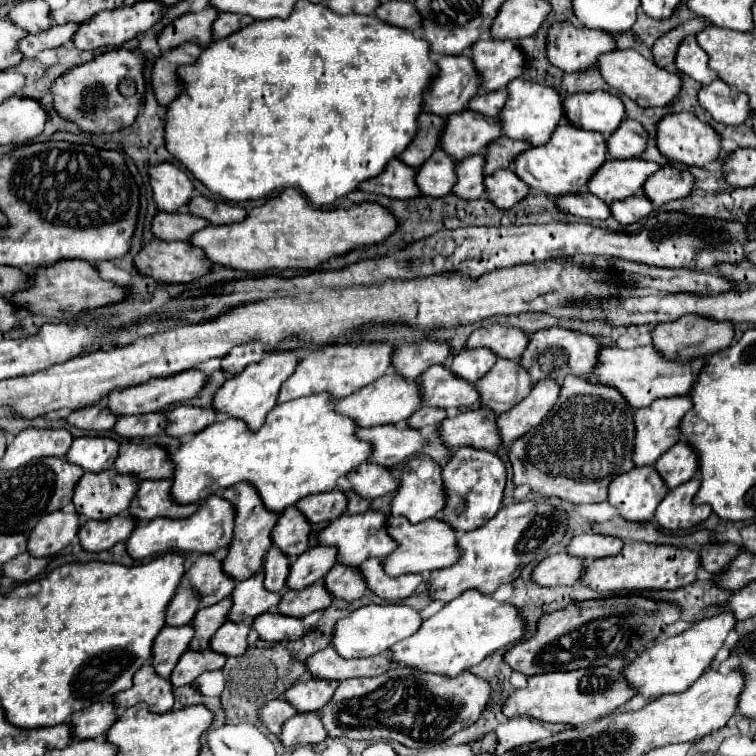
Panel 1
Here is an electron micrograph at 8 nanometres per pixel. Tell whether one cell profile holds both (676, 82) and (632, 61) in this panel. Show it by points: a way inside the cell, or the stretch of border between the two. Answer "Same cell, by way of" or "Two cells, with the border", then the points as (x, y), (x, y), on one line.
Same cell, by way of (669, 85)

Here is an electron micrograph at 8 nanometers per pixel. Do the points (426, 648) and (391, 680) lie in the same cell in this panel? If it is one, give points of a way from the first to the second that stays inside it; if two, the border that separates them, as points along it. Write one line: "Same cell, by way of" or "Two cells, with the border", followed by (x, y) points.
Two cells, with the border (392, 667), (404, 666), (420, 670), (422, 673), (440, 674), (449, 678), (457, 677), (464, 671), (469, 670)

